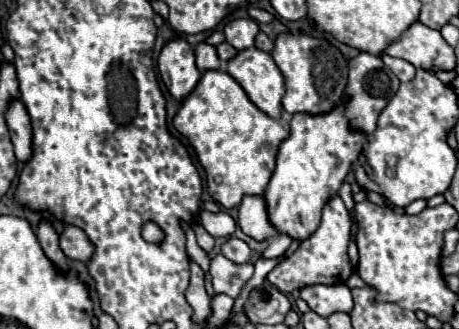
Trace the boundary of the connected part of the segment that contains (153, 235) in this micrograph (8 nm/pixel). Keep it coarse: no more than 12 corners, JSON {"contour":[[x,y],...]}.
{"contour":[[155,223],[143,227],[145,241],[161,243],[163,231]]}

